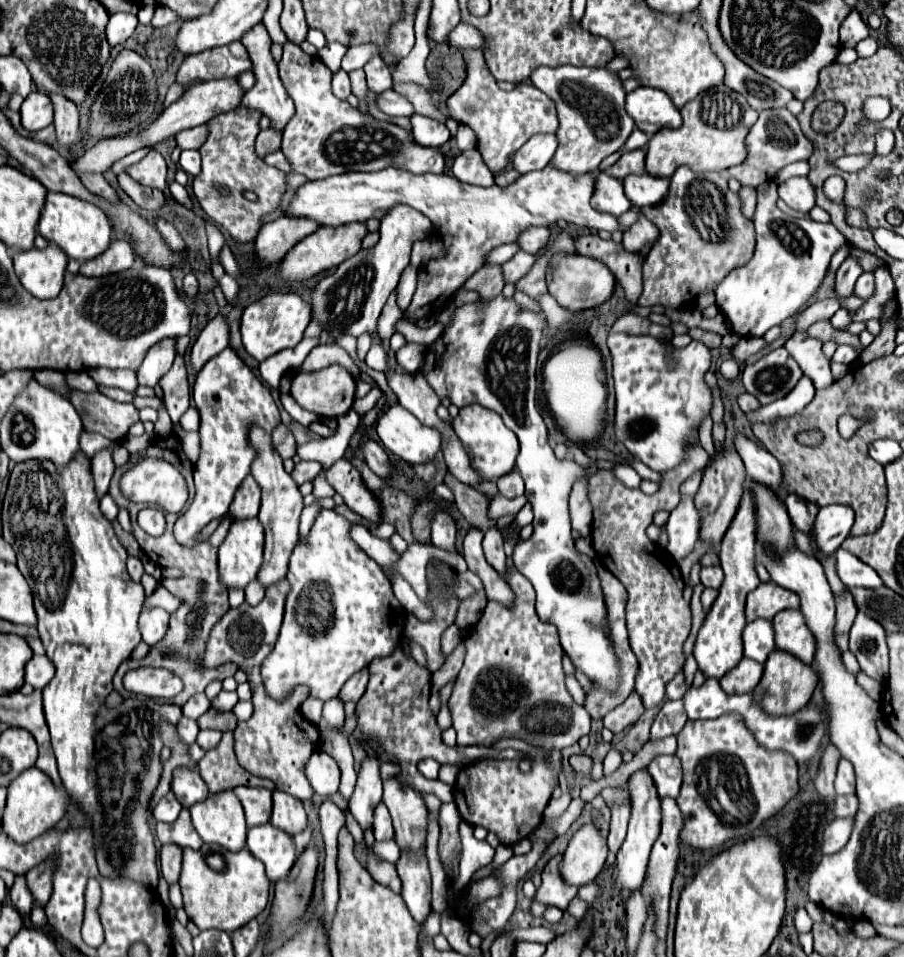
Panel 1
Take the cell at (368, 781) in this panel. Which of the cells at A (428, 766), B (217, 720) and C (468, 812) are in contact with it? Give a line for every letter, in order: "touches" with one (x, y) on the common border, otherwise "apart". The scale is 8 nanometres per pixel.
A: apart
B: apart
C: apart

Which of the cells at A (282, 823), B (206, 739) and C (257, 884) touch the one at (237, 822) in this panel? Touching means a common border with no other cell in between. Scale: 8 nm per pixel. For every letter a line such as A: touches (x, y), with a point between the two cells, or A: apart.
A: apart
B: apart
C: touches (224, 847)

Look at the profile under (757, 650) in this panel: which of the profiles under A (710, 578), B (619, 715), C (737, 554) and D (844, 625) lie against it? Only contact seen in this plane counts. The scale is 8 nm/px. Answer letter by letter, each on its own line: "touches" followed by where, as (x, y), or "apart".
A: apart
B: apart
C: touches (742, 640)
D: apart

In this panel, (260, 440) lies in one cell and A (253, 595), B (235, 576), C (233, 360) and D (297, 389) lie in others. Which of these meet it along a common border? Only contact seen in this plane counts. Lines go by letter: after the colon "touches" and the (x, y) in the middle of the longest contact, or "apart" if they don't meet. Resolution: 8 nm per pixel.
A: touches (261, 582)
B: touches (263, 544)
C: touches (253, 445)
D: apart

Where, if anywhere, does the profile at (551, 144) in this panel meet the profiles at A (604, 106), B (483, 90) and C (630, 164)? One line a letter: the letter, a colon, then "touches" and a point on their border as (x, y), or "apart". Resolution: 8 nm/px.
A: touches (556, 147)
B: touches (527, 140)
C: apart

